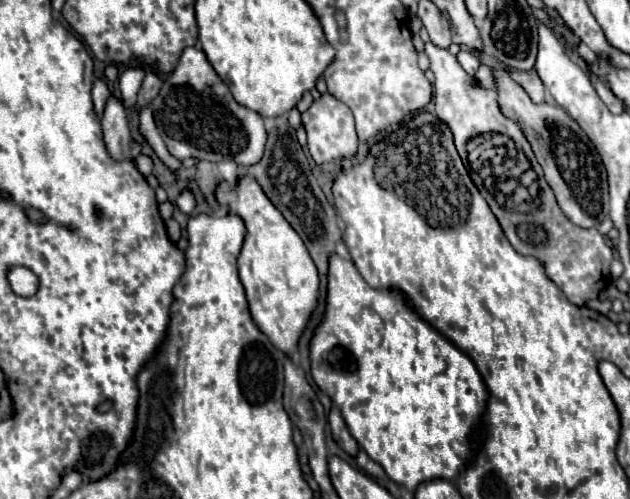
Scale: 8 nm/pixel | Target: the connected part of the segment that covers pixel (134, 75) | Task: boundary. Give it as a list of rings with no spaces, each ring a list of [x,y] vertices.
[[[128,68],[128,70],[120,76],[122,102],[126,102],[126,106],[136,108],[136,96],[138,96],[138,90],[140,90],[142,80],[144,80],[144,70],[142,70],[142,68]]]

